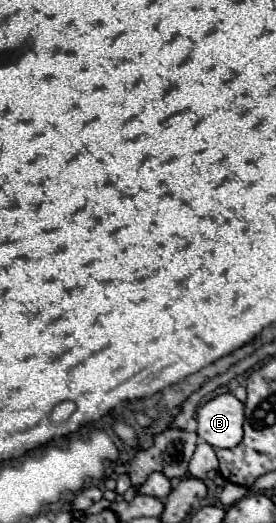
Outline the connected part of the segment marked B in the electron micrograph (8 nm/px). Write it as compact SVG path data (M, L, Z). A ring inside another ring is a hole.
M218 394L196 412L198 436L214 448L234 448L242 440L244 404L234 394Z

